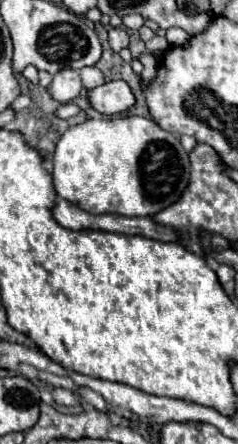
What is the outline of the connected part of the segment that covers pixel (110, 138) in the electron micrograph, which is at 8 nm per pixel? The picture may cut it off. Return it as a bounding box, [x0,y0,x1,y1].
[53,115,189,217]

